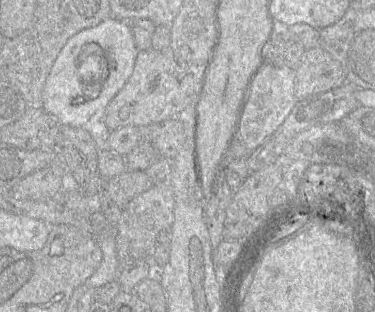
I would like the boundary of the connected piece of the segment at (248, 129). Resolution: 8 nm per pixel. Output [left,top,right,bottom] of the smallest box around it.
[239,64,298,151]

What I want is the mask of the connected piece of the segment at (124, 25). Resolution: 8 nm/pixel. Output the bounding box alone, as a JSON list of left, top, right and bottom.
[41,15,139,127]

